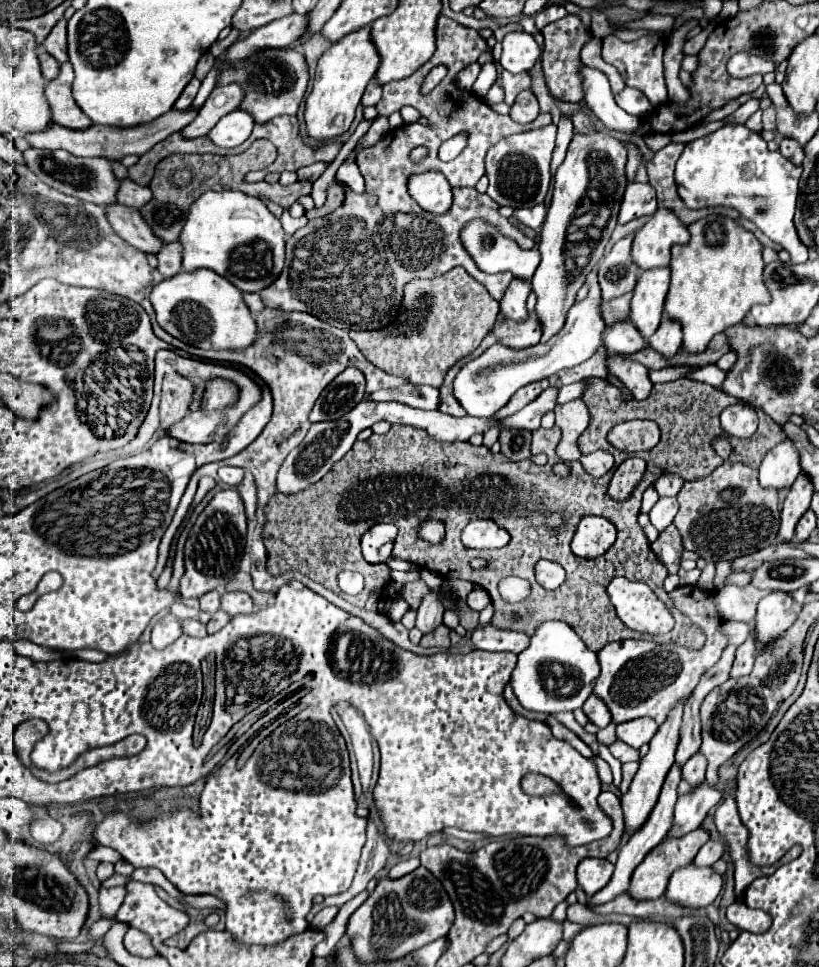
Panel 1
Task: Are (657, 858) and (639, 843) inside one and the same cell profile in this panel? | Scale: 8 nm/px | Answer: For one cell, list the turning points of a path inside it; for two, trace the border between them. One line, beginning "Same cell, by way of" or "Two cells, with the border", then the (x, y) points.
Two cells, with the border (627, 892), (636, 867), (642, 863), (644, 857), (656, 845), (659, 845), (668, 836)

